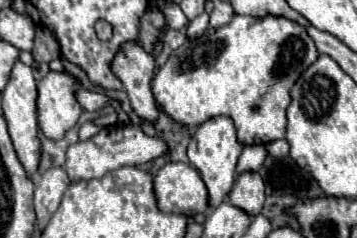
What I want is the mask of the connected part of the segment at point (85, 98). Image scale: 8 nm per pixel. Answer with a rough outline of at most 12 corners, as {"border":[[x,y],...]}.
{"border":[[77,90],[75,98],[85,110],[99,110],[111,100],[107,96]]}

